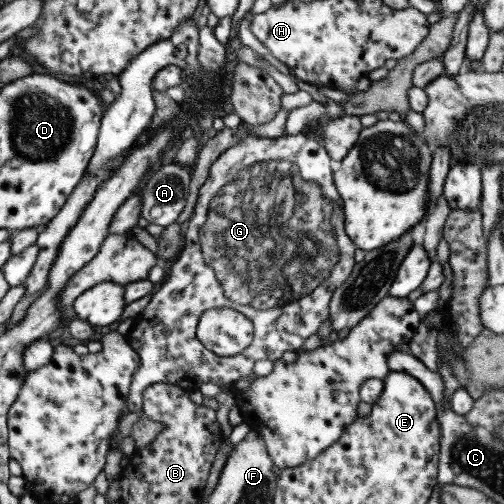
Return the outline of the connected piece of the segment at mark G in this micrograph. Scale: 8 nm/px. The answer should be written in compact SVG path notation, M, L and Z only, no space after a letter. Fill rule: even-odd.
M300 132L294 136L282 136L277 138L264 138L256 135L247 135L234 146L225 150L216 161L213 162L209 169L209 174L204 184L199 189L197 202L190 216L189 226L184 235L184 248L176 258L167 264L167 272L164 279L152 294L152 300L146 306L144 312L135 320L136 326L131 331L127 340L129 346L140 356L140 367L133 375L130 385L130 392L126 398L126 408L129 412L138 412L142 407L142 394L148 386L156 385L164 382L165 384L186 385L188 381L192 384L201 386L206 382L212 382L216 385L235 384L237 381L246 376L253 374L254 364L259 360L269 360L277 362L286 350L298 350L306 339L317 333L322 323L329 318L329 304L332 301L332 294L338 286L342 286L346 282L346 278L350 276L352 268L356 262L354 261L354 250L357 246L352 242L349 236L344 234L344 212L340 195L334 186L332 173L332 159L326 152L322 142L317 140L305 132ZM229 308L244 314L250 318L254 324L253 342L245 347L232 352L224 352L223 354L214 354L211 350L207 350L203 343L197 338L197 327L206 310Z

